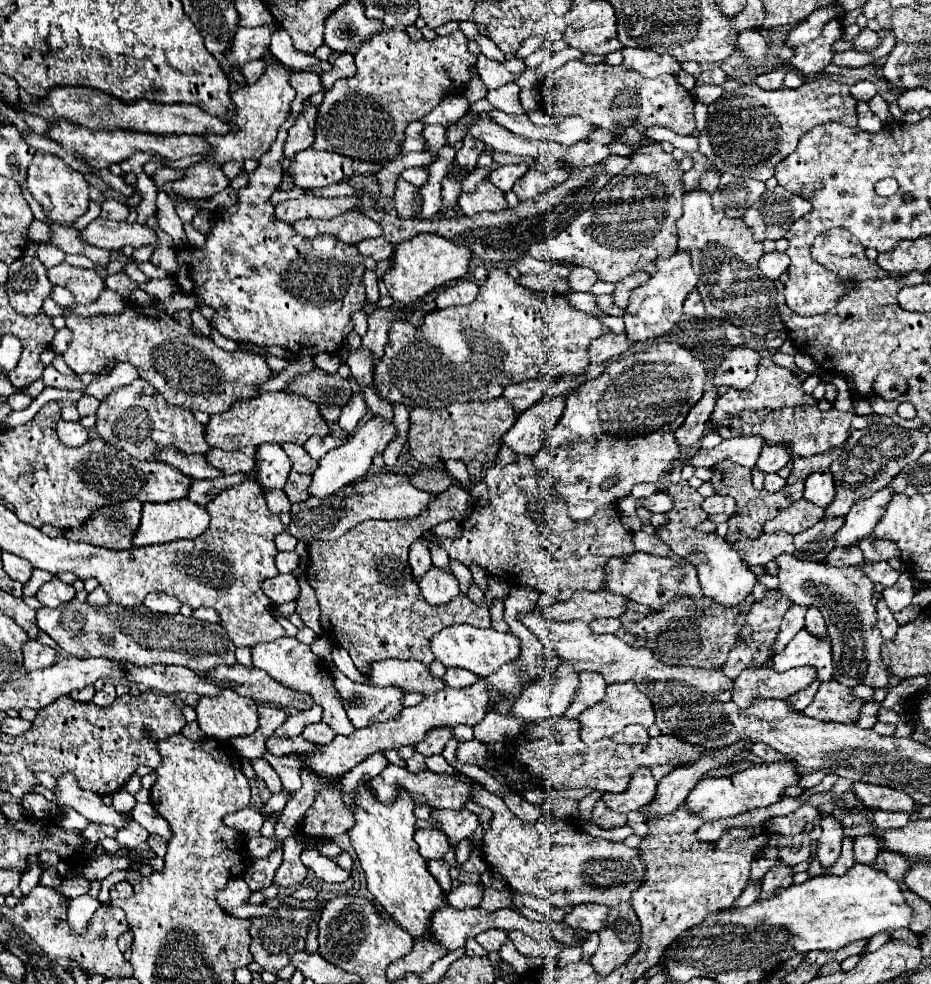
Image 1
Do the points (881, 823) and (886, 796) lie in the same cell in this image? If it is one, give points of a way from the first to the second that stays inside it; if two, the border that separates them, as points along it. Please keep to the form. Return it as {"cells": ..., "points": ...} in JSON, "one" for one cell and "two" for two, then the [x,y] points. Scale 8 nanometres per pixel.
{"cells":"two","points":[[874,811],[878,810],[889,812],[901,812],[903,814],[910,814],[915,816]]}

